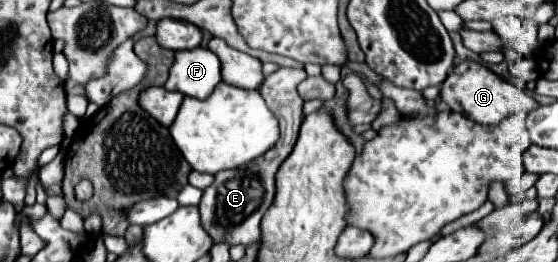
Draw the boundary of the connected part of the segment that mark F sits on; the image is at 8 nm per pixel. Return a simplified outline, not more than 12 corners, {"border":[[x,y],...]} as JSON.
{"border":[[204,47],[176,51],[166,89],[206,99],[220,61]]}

